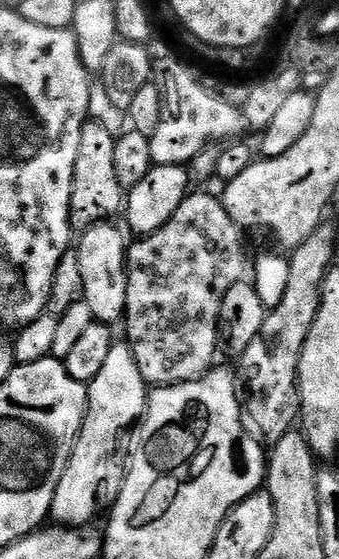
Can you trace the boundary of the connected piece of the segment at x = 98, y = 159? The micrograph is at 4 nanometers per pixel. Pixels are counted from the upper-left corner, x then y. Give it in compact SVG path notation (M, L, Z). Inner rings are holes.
M86 120L83 135L79 135L79 159L75 159L75 179L71 187L69 224L74 230L84 231L92 225L112 222L113 216L122 212L127 193L115 176L116 142L117 138L111 135L111 131L106 131L98 121Z

